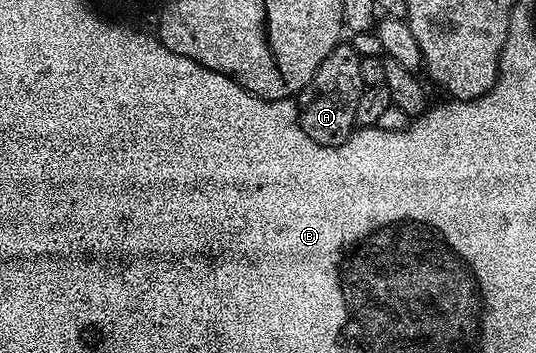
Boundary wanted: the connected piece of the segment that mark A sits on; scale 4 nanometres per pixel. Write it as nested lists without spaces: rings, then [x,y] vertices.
[[[339,42],[338,46],[320,61],[320,69],[316,69],[316,77],[308,81],[308,85],[297,95],[298,120],[316,141],[325,147],[340,145],[356,130],[356,105],[360,102],[362,78],[360,77],[360,61],[362,56],[349,42]]]

